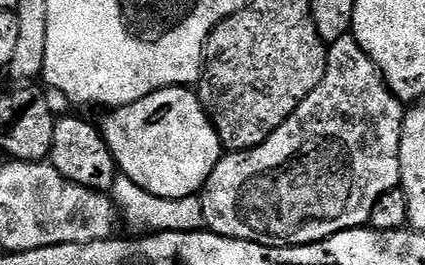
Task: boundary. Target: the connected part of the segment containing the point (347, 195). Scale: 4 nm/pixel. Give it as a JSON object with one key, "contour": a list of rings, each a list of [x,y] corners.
{"contour":[[[348,35],[337,39],[327,50],[325,79],[261,143],[240,153],[228,152],[219,158],[213,175],[203,185],[203,223],[210,232],[231,241],[248,241],[274,249],[293,245],[316,245],[328,237],[367,225],[373,203],[385,191],[399,185],[399,148],[405,112],[404,102],[391,94],[379,69],[365,51]]]}

